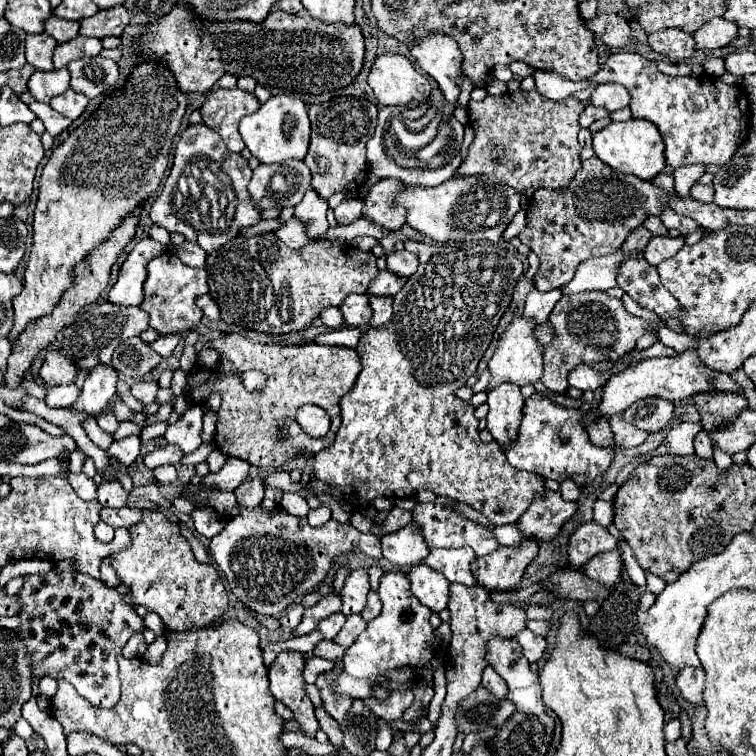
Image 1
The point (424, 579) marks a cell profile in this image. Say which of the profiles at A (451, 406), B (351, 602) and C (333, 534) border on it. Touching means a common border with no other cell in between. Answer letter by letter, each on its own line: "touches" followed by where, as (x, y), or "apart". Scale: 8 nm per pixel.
A: apart
B: apart
C: apart

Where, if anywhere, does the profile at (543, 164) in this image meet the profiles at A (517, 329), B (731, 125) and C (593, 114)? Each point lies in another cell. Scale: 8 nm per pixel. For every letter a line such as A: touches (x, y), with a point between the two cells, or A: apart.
A: apart
B: touches (552, 99)
C: touches (579, 116)

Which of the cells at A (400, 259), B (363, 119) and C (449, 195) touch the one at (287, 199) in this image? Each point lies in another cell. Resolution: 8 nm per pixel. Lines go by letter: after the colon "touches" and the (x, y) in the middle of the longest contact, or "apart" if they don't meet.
A: apart
B: touches (309, 171)
C: apart

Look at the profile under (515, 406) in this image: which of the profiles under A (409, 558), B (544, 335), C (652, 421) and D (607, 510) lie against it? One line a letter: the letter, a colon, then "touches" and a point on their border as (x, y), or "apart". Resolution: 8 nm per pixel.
A: apart
B: apart
C: apart
D: apart

